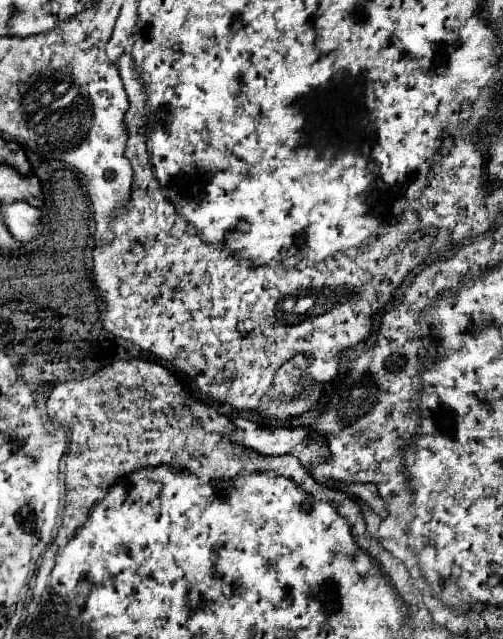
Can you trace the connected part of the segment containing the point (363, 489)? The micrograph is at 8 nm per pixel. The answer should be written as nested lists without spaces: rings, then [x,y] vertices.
[[[351,484],[351,486],[347,486],[347,488],[349,488],[351,494],[355,494],[357,498],[361,498],[363,502],[367,502],[377,514],[385,516],[385,504],[383,504],[383,500],[379,498],[379,494],[377,494],[377,490],[375,490],[373,484]]]

